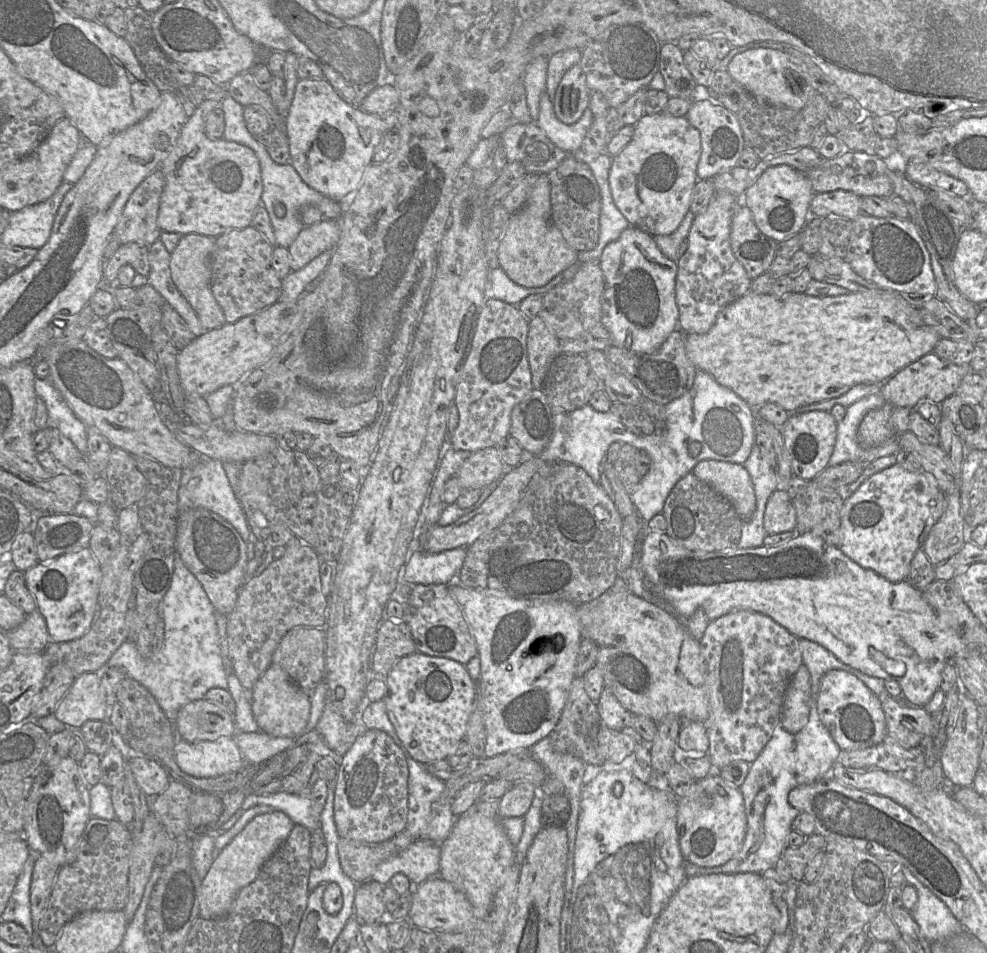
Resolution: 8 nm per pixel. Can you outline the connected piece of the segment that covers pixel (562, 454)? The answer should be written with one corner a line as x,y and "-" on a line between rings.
589,404
572,412
553,413
554,433
547,447
538,455
533,456
523,449
521,462
541,458
547,462
566,462
584,469
594,483
602,487
600,474
603,471
602,464
609,446
613,442
629,444
639,450
639,447
650,446
648,436
639,437
628,431
621,421
610,411
602,413
594,410

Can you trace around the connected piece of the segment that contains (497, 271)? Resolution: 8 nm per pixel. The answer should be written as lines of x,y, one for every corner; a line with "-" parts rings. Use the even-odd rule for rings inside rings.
496,267
489,274
488,298
496,298
508,304
518,306
529,295
545,295
549,290
563,283
563,280
561,272
544,286
526,288
514,283
501,267

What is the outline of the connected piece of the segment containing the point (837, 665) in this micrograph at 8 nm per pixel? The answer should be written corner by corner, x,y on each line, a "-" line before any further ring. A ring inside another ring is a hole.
799,639
802,663
808,668
811,677
810,713
807,724
797,733
790,733
779,724
759,756
750,763
749,772
739,787
744,801
747,819
746,834
741,848
726,863
714,867
701,867
684,861
687,877
715,873
742,873
763,871
774,867
786,848
791,824
800,811
788,801
789,792
803,784
809,784
828,776
840,753
840,748
828,729
819,718
816,697
822,676
829,670
844,670
855,675
874,694
879,696
887,692
885,680
872,677
842,663
837,657
820,644

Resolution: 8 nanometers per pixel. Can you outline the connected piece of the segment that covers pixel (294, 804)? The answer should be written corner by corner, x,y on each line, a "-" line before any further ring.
279,791
270,795
249,793
241,806
245,811
255,805
268,805
285,813
296,825
302,825
310,832
320,827
319,817
314,814
309,795
291,794

